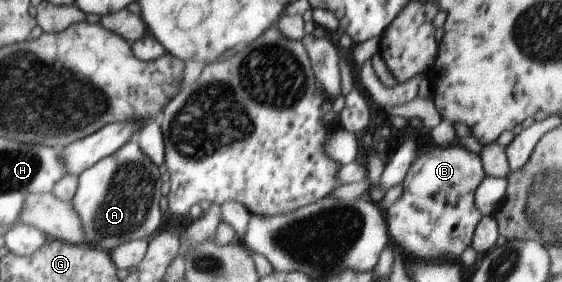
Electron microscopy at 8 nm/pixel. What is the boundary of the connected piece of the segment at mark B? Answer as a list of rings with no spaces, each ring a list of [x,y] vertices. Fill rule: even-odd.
[[[455,143],[450,146],[433,148],[433,150],[419,155],[411,164],[405,174],[400,196],[392,206],[383,211],[388,238],[404,259],[442,261],[447,256],[456,261],[466,251],[471,242],[471,234],[483,216],[474,204],[475,190],[485,176],[479,158],[480,156],[471,154],[469,150]]]

